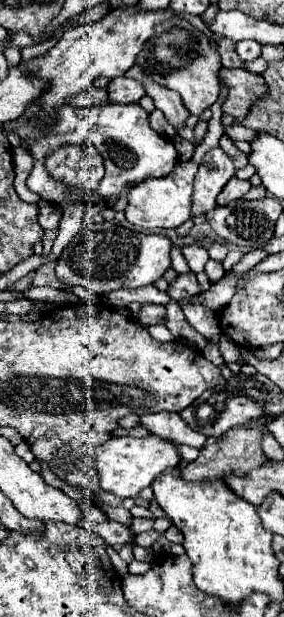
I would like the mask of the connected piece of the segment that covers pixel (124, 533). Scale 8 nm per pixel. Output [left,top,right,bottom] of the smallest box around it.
[82,520,134,546]

